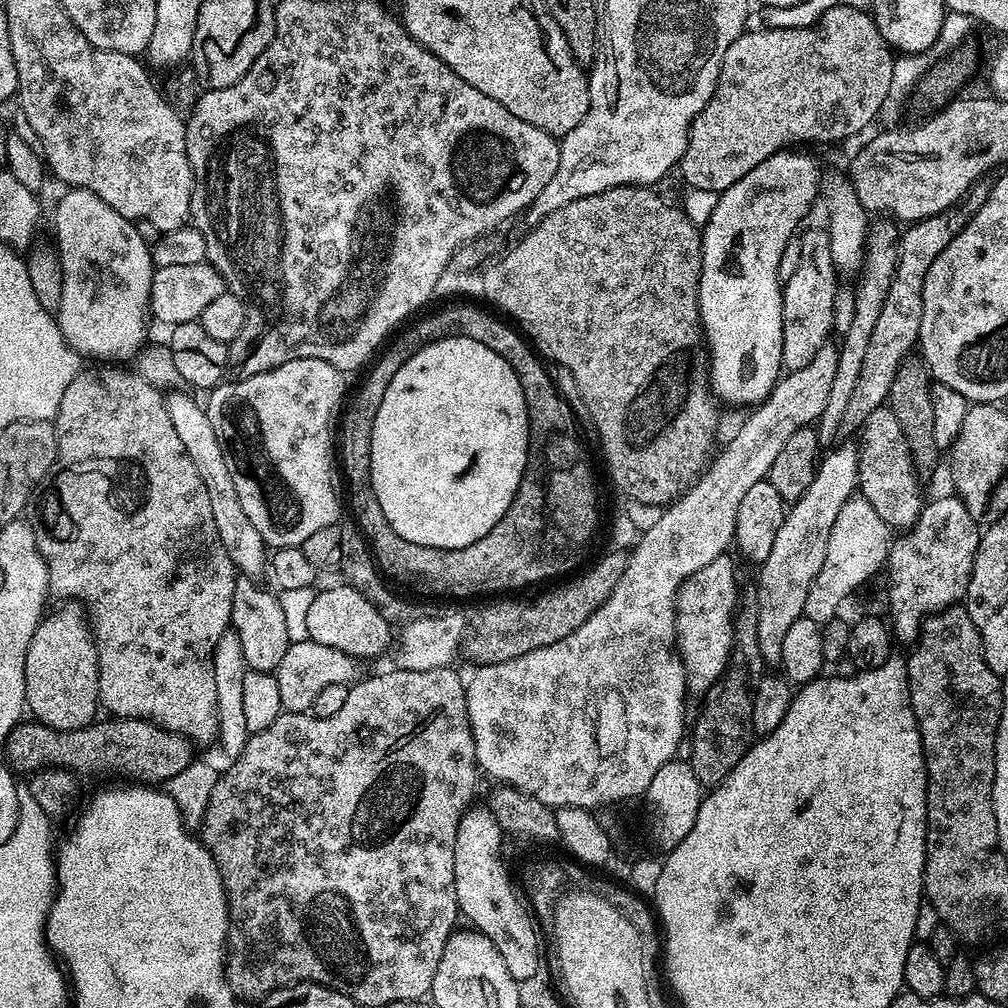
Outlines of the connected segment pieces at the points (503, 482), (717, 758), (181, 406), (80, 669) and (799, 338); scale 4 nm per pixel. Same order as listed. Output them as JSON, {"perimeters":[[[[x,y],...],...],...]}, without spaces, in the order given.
{"perimeters":[[[[446,337],[440,341],[422,345],[398,370],[394,378],[390,378],[390,384],[382,394],[381,406],[378,407],[374,418],[370,442],[370,464],[374,490],[380,495],[382,511],[388,512],[388,520],[396,523],[396,528],[400,528],[401,537],[406,538],[406,542],[418,543],[424,547],[465,548],[478,542],[478,538],[482,538],[490,530],[494,530],[502,514],[510,510],[528,461],[530,427],[524,390],[522,378],[511,368],[510,362],[506,362],[505,358],[494,353],[488,346],[482,346],[481,343],[464,337]]],[[[754,602],[741,603],[732,622],[732,653],[728,665],[708,690],[704,698],[704,709],[696,725],[690,728],[690,763],[704,790],[711,790],[722,783],[753,743],[752,699],[756,693],[756,684],[765,672],[766,661],[758,646],[758,606]]],[[[172,390],[165,395],[167,414],[174,425],[174,430],[178,433],[178,438],[182,441],[182,446],[186,449],[186,454],[190,455],[198,478],[202,479],[202,484],[206,487],[210,499],[210,510],[213,511],[214,524],[218,528],[222,546],[226,546],[226,554],[230,554],[232,565],[243,575],[259,577],[259,572],[261,575],[266,568],[264,539],[251,525],[250,518],[242,513],[237,487],[231,481],[230,470],[227,469],[226,460],[218,443],[217,434],[210,423],[207,409],[201,403],[199,405],[190,395],[180,391]]],[[[64,602],[61,608],[47,613],[34,630],[30,646],[26,646],[26,694],[24,703],[29,713],[33,712],[39,723],[52,728],[55,732],[69,732],[84,728],[97,719],[100,702],[100,671],[98,654],[86,612],[79,603]]],[[[812,228],[799,237],[801,253],[797,269],[783,281],[782,302],[782,365],[788,372],[810,366],[814,354],[833,335],[834,298],[838,287],[838,273],[830,250],[827,231]]]]}

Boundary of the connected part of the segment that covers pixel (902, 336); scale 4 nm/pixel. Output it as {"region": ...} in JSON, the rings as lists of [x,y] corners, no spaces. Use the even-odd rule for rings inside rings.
{"region":[[[977,182],[968,190],[968,195],[963,201],[962,209],[949,210],[940,213],[939,216],[931,216],[925,220],[917,220],[909,223],[908,228],[899,233],[897,246],[896,269],[893,272],[893,280],[890,282],[889,293],[886,294],[885,305],[874,325],[870,344],[866,349],[866,356],[862,361],[861,373],[858,374],[858,382],[853,396],[846,408],[845,425],[863,425],[864,420],[871,412],[881,407],[887,401],[890,394],[890,386],[894,382],[894,374],[898,374],[898,366],[917,347],[920,339],[920,327],[922,326],[922,290],[926,282],[926,274],[930,266],[934,266],[934,258],[950,246],[950,242],[965,226],[966,217],[975,214],[984,205],[988,197],[989,185]]]}

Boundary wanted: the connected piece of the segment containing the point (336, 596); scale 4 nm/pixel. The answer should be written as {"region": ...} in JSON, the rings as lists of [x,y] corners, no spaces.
{"region":[[[343,582],[337,585],[337,588],[324,588],[316,592],[314,603],[310,605],[306,617],[308,639],[322,642],[322,646],[334,646],[334,650],[340,650],[342,654],[352,656],[358,662],[382,655],[387,650],[388,643],[391,640],[393,643],[393,625],[360,589]]]}

